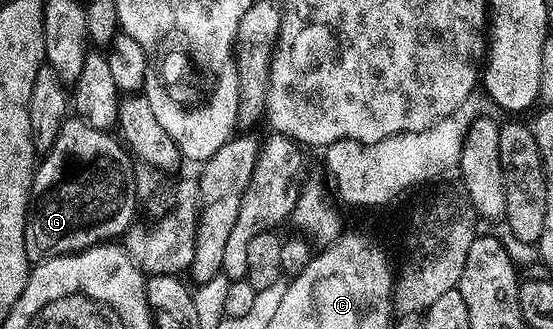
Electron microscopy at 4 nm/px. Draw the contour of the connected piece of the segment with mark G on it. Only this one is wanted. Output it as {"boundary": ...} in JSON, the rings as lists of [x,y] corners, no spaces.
{"boundary":[[[77,117],[67,118],[56,133],[56,141],[41,156],[42,164],[33,168],[30,180],[30,206],[26,209],[26,221],[21,224],[20,237],[31,264],[43,263],[61,255],[75,255],[89,247],[109,244],[122,235],[134,219],[136,191],[132,186],[132,171],[126,168],[127,152],[123,146],[105,131],[96,129]]]}

